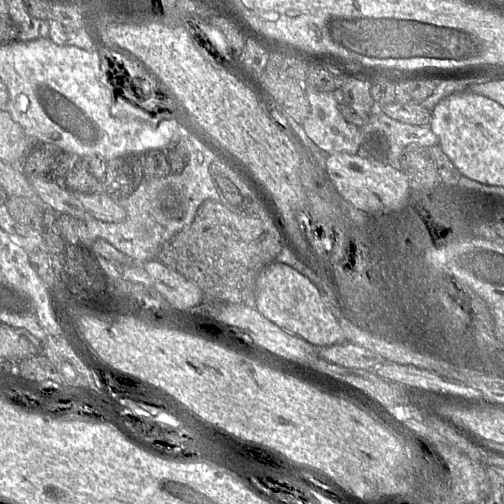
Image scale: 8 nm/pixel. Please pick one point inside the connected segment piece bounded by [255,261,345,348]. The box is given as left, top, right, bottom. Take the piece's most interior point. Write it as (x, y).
(285, 297)

